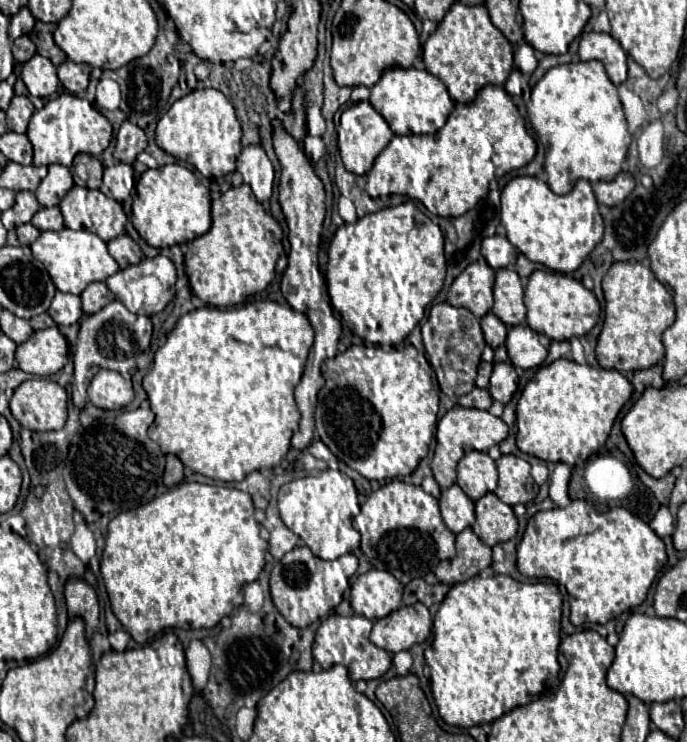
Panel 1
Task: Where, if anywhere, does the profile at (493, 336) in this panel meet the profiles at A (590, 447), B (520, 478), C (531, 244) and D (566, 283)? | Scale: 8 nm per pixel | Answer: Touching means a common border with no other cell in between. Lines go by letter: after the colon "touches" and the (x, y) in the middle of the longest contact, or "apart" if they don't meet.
A: apart
B: apart
C: apart
D: apart

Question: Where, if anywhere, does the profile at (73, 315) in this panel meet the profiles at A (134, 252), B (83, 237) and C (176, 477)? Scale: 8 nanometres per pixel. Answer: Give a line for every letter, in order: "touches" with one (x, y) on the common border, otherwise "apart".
A: apart
B: touches (68, 292)
C: apart

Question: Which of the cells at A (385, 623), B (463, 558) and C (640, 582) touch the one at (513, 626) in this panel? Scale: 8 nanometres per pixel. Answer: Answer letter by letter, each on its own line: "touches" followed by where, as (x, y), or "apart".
A: touches (432, 625)
B: touches (472, 576)
C: touches (547, 580)

